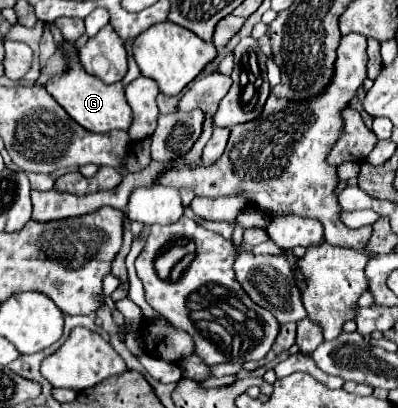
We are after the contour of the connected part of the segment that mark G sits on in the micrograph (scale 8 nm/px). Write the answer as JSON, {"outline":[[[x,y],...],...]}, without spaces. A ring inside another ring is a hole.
{"outline":[[[68,43],[62,45],[66,57],[68,57],[68,71],[60,77],[54,77],[48,85],[46,91],[56,99],[56,103],[76,121],[80,123],[84,129],[92,131],[92,133],[108,133],[114,129],[122,129],[128,131],[130,123],[132,123],[132,109],[126,103],[124,97],[124,85],[122,83],[114,83],[114,85],[106,85],[102,83],[98,77],[88,75],[80,65],[78,65],[78,55],[74,53],[72,47],[68,47]]]}

